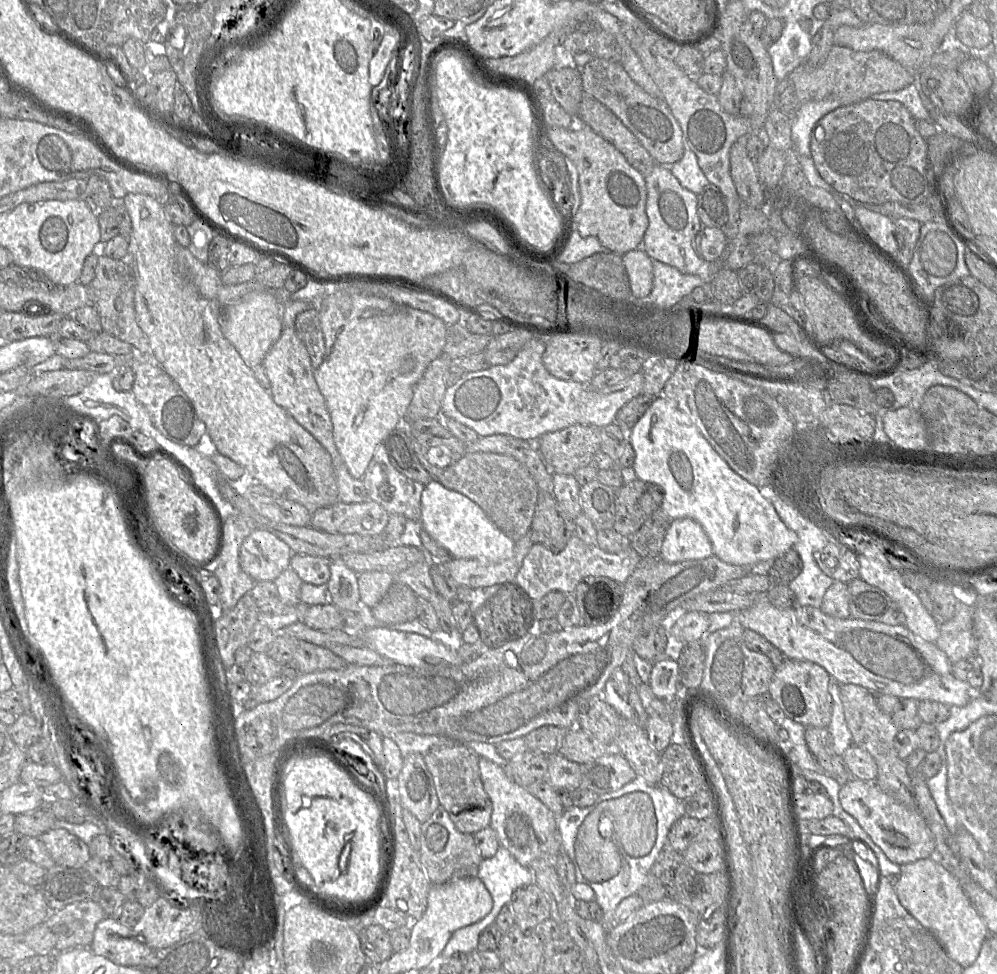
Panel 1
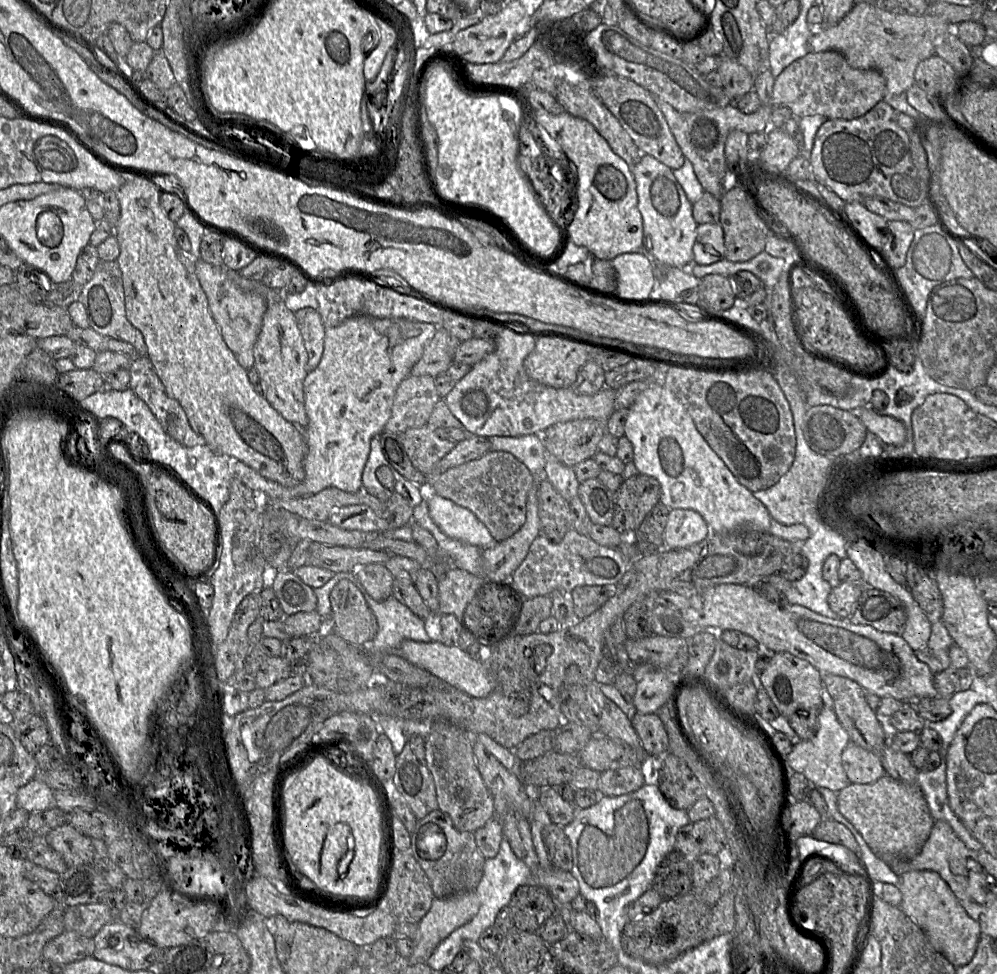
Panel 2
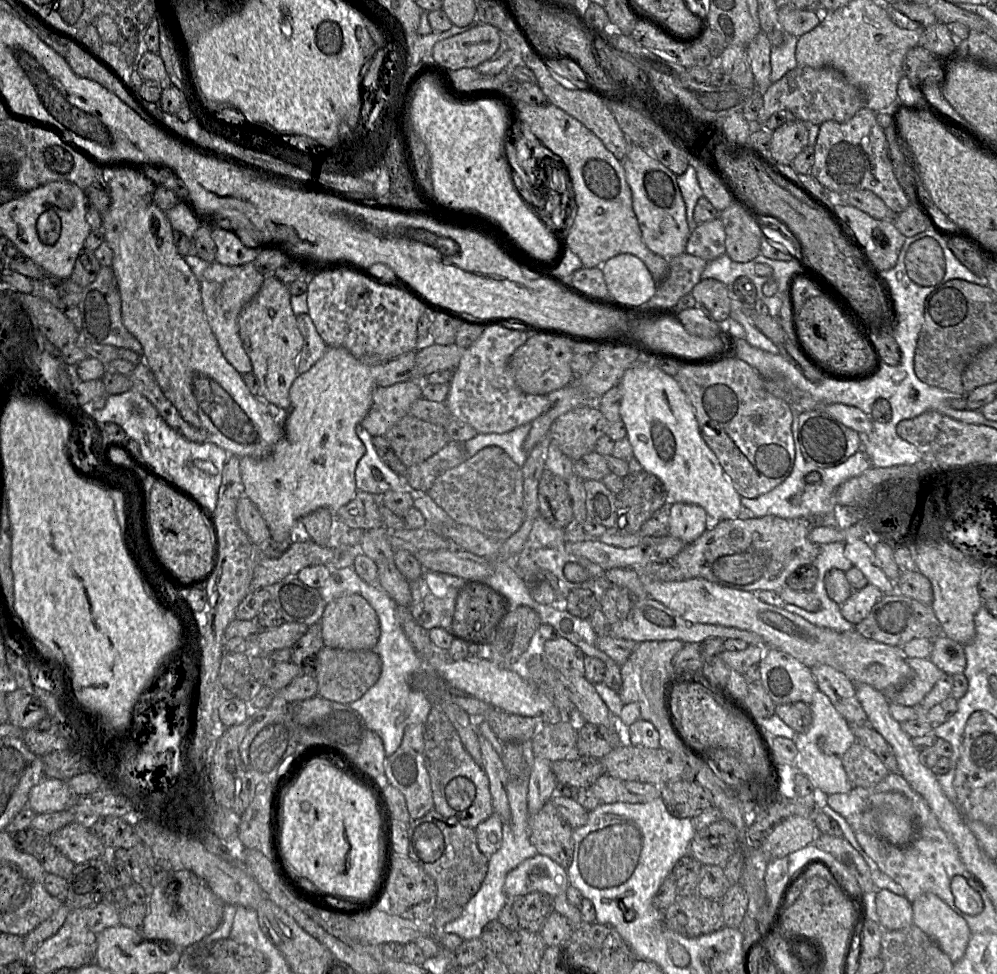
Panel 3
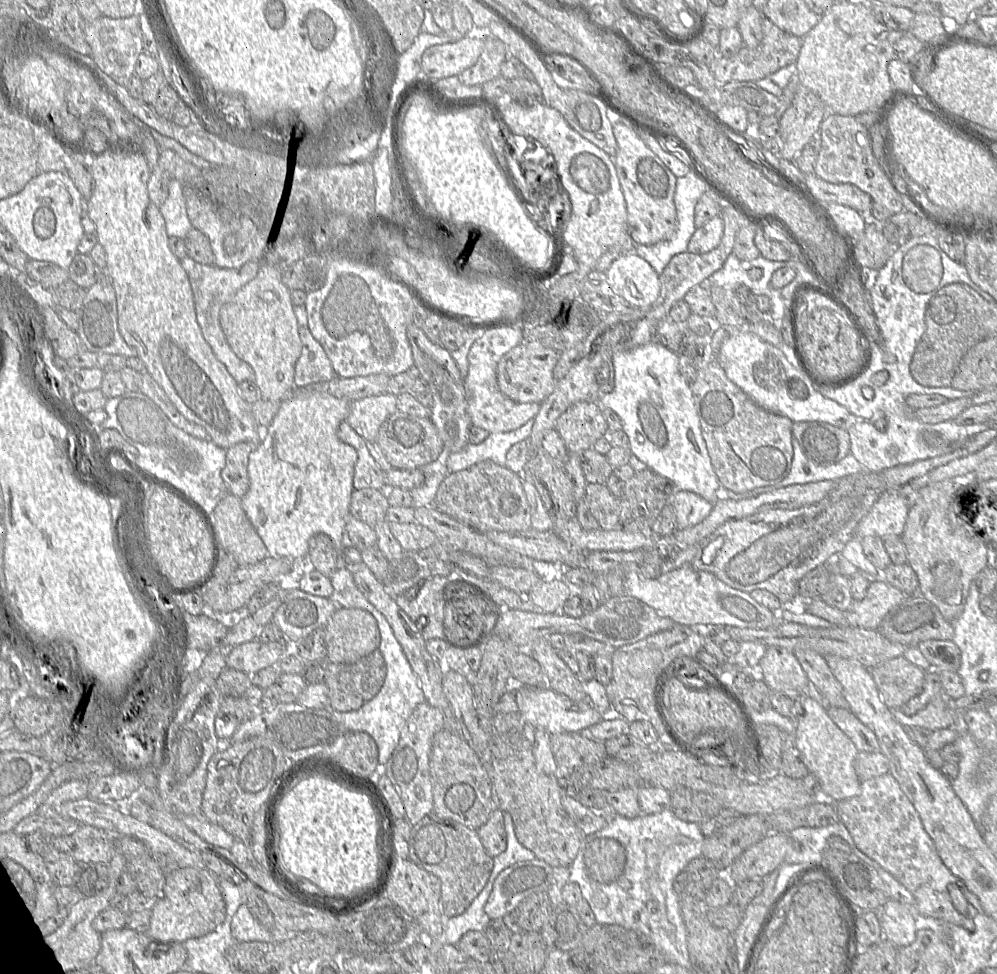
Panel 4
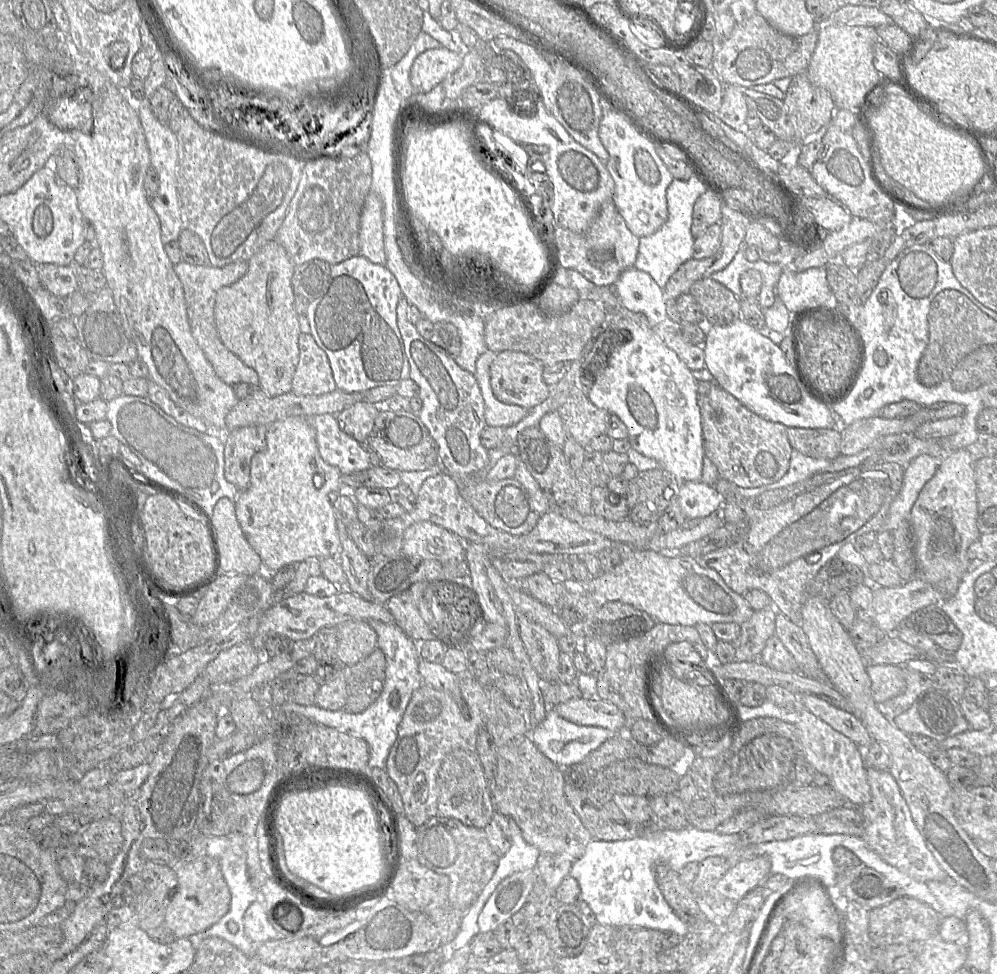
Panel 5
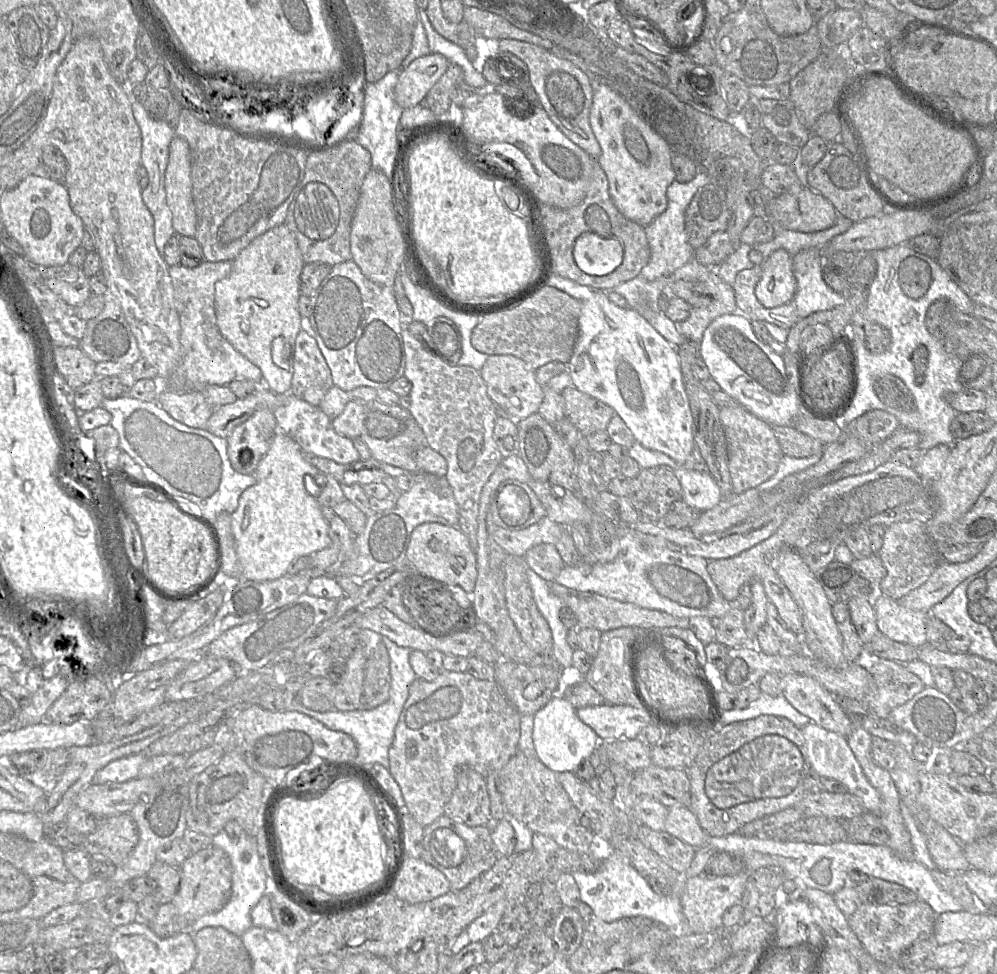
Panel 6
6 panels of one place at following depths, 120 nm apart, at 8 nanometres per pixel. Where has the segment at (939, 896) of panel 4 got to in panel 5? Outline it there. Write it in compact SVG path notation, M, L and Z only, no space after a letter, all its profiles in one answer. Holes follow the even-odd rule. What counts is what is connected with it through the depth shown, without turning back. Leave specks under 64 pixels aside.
M866 767L871 799L860 807L865 821L862 839L884 861L922 882L951 879L940 867L918 831L901 790L889 770Z

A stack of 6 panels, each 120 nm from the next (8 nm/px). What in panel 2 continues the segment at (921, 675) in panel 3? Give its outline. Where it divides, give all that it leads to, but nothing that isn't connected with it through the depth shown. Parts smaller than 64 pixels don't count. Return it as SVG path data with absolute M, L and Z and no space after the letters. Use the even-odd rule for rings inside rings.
M932 617L931 635L927 646L916 651L916 657L927 664L935 675L950 667L949 649L954 644L940 617Z

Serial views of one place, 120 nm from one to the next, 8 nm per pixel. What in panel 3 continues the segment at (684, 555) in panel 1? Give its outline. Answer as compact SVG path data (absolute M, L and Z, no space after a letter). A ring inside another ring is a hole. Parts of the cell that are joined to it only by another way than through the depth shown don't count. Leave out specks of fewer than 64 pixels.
M677 502L671 505L669 535L691 543L707 529L707 512L699 505Z

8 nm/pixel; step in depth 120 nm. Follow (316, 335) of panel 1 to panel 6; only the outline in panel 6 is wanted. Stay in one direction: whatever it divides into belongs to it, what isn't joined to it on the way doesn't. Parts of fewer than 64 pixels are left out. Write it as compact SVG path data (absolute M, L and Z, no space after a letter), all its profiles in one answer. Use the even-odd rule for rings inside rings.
M301 329L295 342L294 375L290 393L313 406L319 407L321 400L333 386L334 383L330 368L315 338L309 336Z

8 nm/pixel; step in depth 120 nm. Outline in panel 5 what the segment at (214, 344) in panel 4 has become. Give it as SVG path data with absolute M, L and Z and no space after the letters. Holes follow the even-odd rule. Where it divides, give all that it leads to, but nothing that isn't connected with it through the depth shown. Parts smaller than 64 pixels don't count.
M245 260L232 262L223 267L213 267L211 265L195 266L184 261L174 265L174 271L183 287L191 333L207 360L212 365L217 376L223 382L231 386L239 382L246 382L253 386L259 386L257 372L247 366L223 344L215 323L215 301L217 291L222 287L229 286L238 281L246 274L247 270L248 261Z

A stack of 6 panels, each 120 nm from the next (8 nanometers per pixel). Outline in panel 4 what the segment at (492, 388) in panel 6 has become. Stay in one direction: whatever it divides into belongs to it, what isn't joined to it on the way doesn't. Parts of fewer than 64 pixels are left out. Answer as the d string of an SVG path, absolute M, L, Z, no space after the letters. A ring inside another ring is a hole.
M522 342L505 353L497 364L497 382L500 390L510 399L519 403L541 403L554 390L556 379L553 369L559 353L544 347L539 342Z

